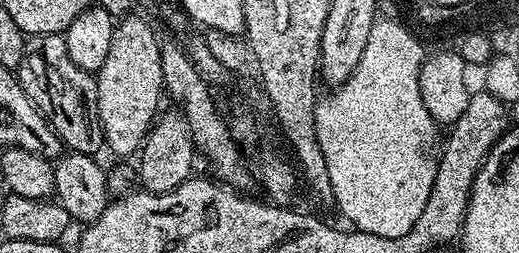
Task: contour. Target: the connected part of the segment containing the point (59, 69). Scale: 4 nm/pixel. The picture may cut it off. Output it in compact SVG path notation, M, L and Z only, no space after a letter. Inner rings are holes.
M37 33L24 42L24 58L18 70L20 85L38 110L73 153L99 154L104 132L96 106L96 78L70 59L59 33Z

